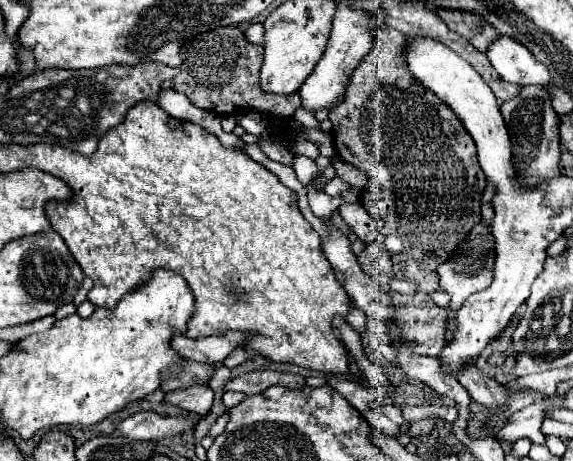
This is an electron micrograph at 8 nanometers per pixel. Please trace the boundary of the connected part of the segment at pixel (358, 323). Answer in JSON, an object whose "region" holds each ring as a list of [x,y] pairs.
{"region":[[[353,299],[349,301],[347,321],[349,321],[349,325],[351,325],[355,331],[363,331],[363,329],[365,329],[365,313],[353,305]]]}

